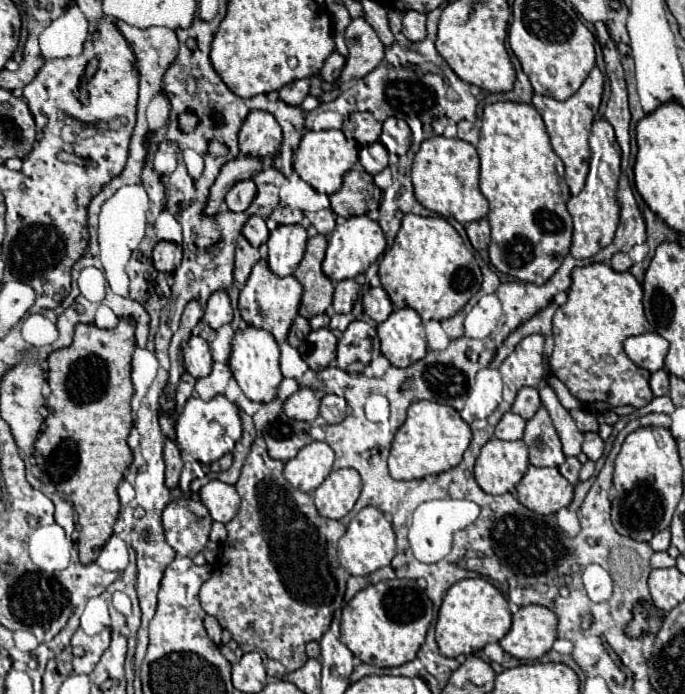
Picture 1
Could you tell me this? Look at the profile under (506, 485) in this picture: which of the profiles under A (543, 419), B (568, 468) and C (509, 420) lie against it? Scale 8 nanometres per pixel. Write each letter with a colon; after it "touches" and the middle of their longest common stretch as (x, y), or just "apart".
A: touches (527, 450)
B: apart
C: touches (506, 440)

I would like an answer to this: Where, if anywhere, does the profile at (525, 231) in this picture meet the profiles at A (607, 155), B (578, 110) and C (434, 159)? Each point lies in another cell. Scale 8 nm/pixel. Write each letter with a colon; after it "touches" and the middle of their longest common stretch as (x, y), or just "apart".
A: touches (572, 223)
B: touches (552, 147)
C: touches (479, 182)

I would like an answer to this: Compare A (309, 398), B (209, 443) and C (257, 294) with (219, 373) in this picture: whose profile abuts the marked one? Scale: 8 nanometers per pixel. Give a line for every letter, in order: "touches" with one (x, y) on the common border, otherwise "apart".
A: apart
B: touches (207, 400)
C: apart

